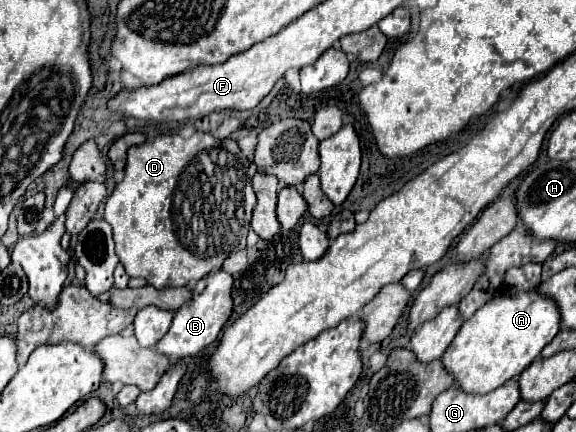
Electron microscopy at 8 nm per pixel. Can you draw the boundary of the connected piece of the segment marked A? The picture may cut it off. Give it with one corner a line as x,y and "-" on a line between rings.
510,291
490,299
470,319
464,321
452,345
442,355
444,367
456,377
456,383
466,393
484,395
518,377
554,339
560,329
558,307
538,295
538,291

